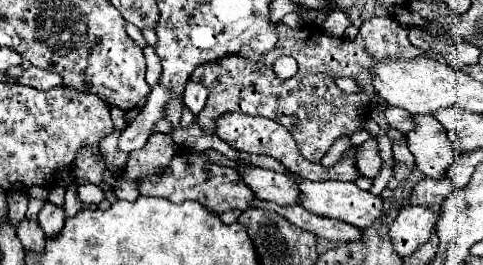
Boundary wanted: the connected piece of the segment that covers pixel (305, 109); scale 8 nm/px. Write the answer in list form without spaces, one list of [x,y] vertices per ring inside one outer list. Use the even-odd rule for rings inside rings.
[[[374,16],[364,20],[354,40],[326,36],[318,26],[312,24],[304,24],[294,30],[280,22],[278,44],[266,56],[266,60],[252,64],[242,56],[226,56],[216,62],[196,66],[192,80],[204,84],[208,90],[208,102],[196,116],[196,122],[206,134],[214,134],[214,120],[224,112],[244,112],[250,116],[272,118],[288,128],[306,160],[320,162],[336,138],[342,134],[350,136],[360,130],[362,110],[366,114],[376,92],[372,86],[372,74],[368,74],[370,68],[382,58],[412,60],[420,54],[422,52],[408,42],[408,30],[390,16]],[[284,54],[298,62],[298,72],[290,80],[280,80],[272,70],[274,60]],[[340,76],[356,80],[360,92],[342,92],[334,82]]]

